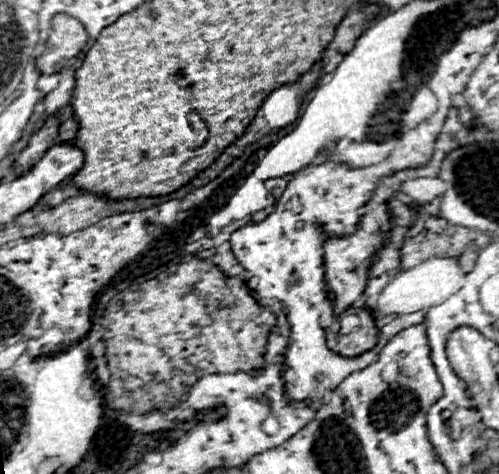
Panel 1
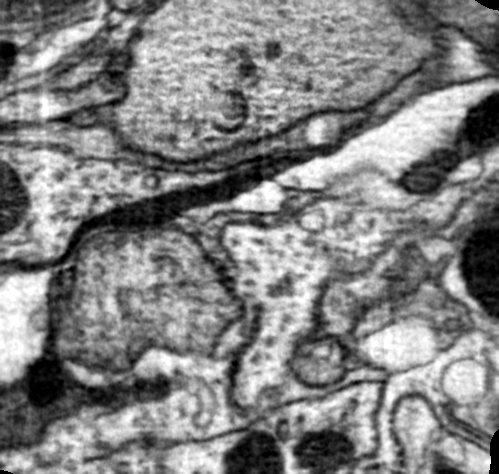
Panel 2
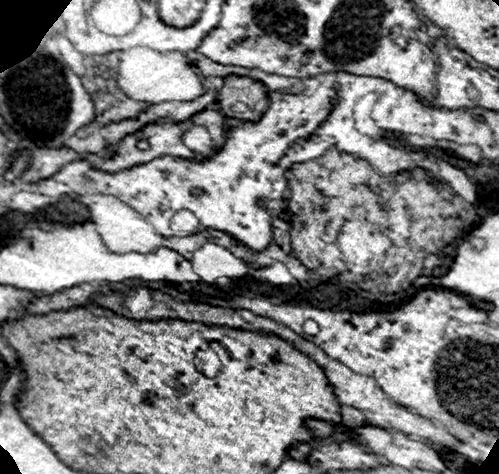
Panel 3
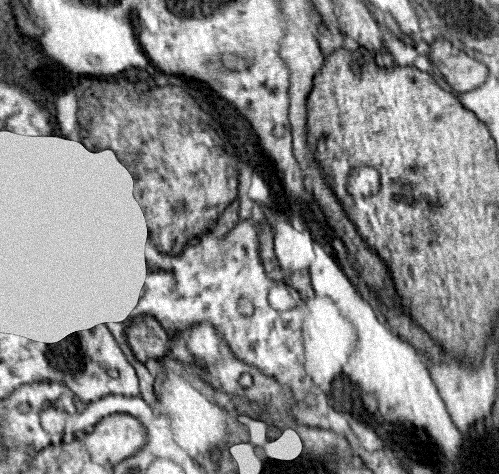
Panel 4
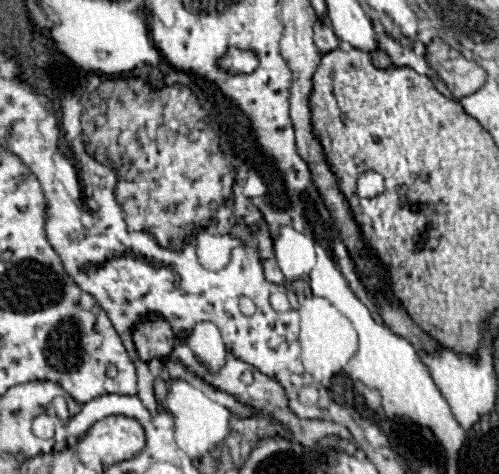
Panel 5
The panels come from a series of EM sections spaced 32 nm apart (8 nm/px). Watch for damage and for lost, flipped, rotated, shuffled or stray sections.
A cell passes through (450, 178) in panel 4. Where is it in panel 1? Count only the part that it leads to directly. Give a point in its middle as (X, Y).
(172, 87)

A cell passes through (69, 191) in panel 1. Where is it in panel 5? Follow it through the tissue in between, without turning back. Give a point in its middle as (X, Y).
(326, 41)

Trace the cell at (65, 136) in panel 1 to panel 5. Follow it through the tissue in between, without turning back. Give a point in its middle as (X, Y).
(380, 60)

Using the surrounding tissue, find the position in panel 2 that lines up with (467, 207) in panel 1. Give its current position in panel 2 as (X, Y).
(463, 282)

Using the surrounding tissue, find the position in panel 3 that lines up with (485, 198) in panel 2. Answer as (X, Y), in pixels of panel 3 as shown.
(23, 169)

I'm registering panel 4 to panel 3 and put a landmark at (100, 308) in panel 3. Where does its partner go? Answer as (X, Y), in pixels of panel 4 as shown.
(401, 304)

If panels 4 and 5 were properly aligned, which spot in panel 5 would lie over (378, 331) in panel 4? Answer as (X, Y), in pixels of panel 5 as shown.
(375, 332)

